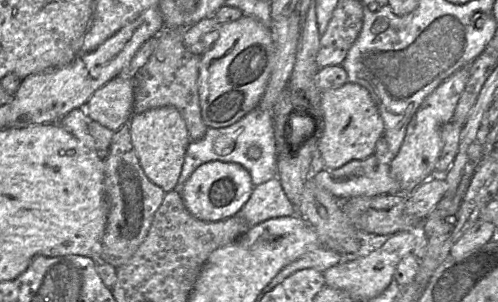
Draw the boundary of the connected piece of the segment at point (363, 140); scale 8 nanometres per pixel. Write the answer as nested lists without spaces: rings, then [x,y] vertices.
[[[346,82],[322,92],[321,111],[323,131],[318,148],[329,170],[339,168],[351,160],[364,160],[374,154],[376,143],[383,136],[384,124],[370,93],[363,86]]]

